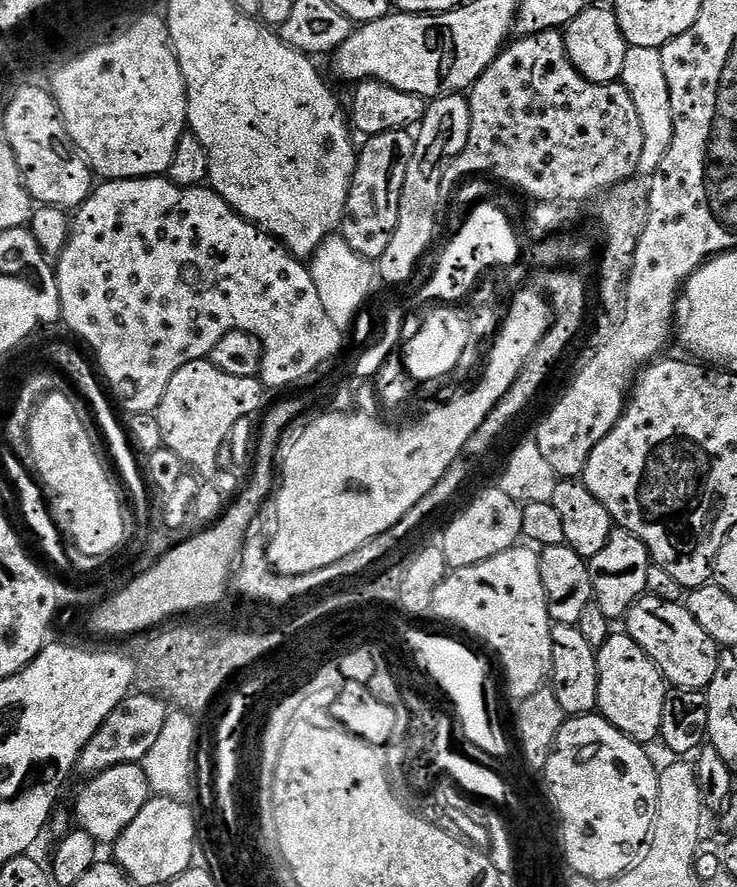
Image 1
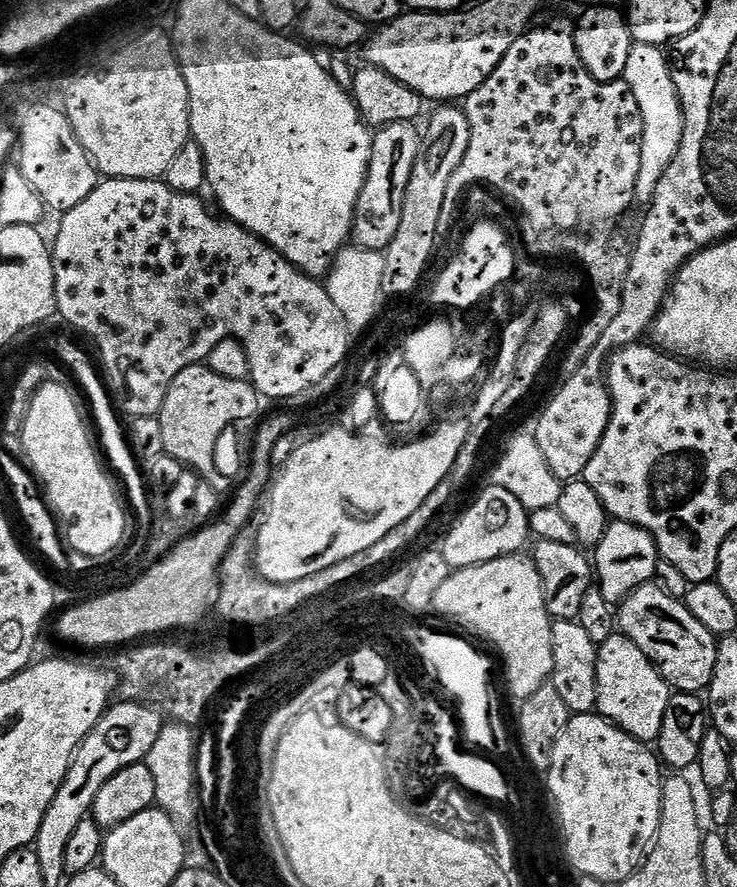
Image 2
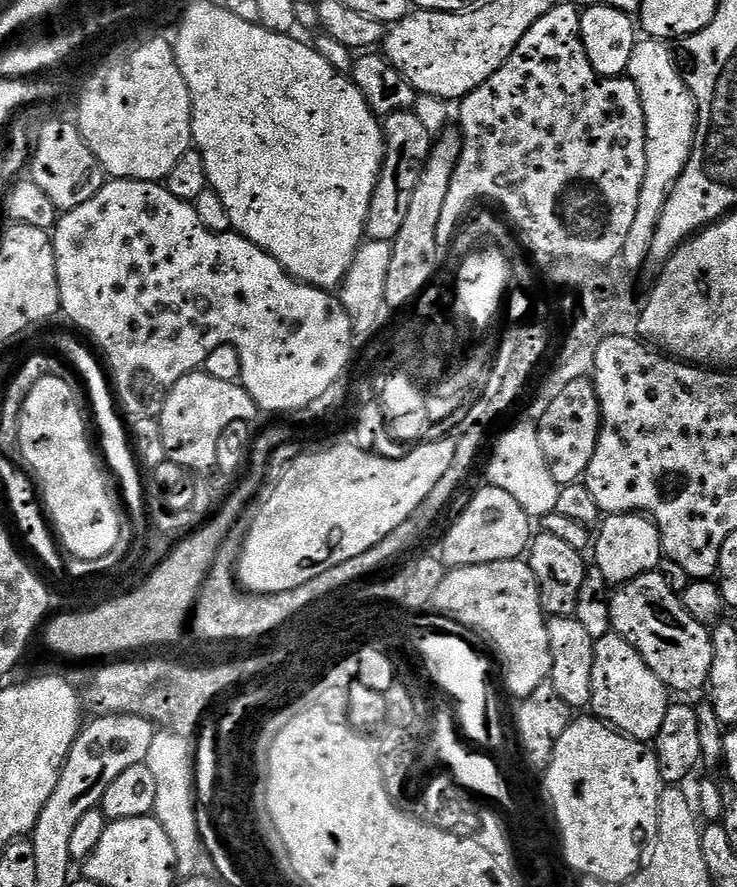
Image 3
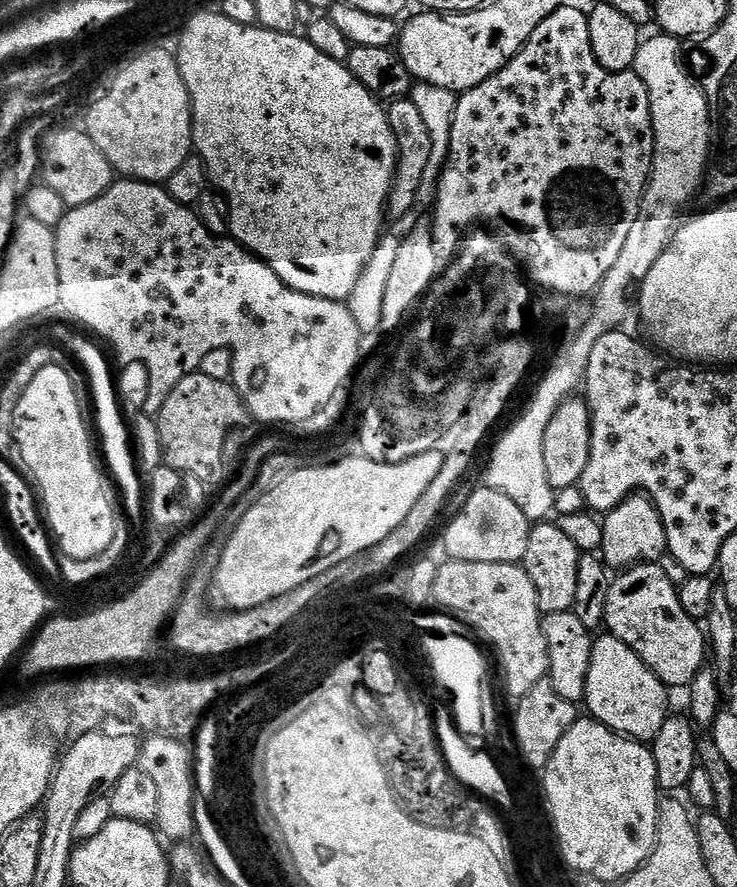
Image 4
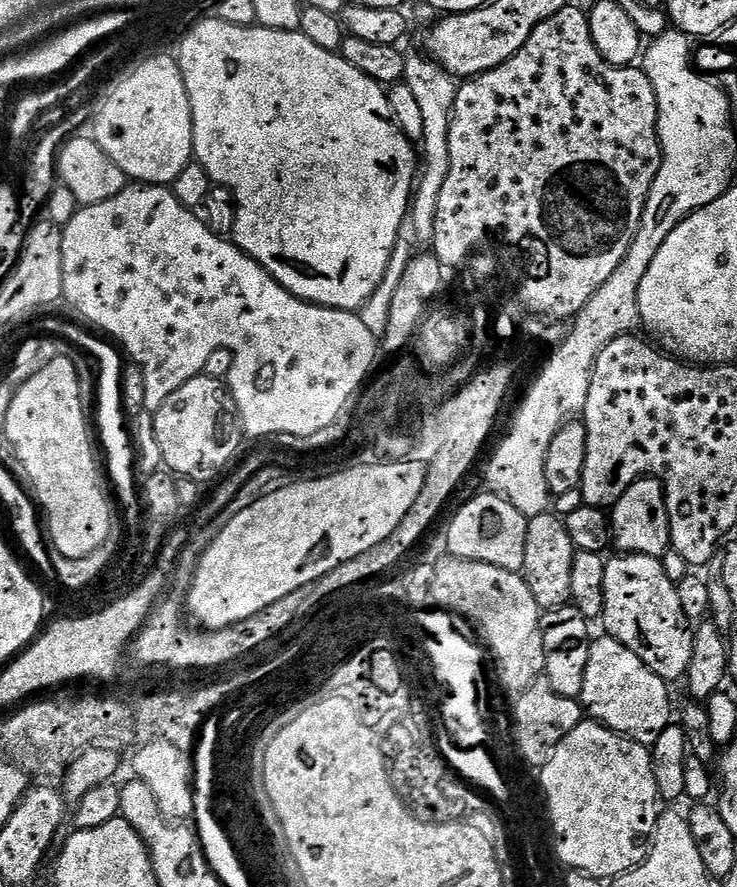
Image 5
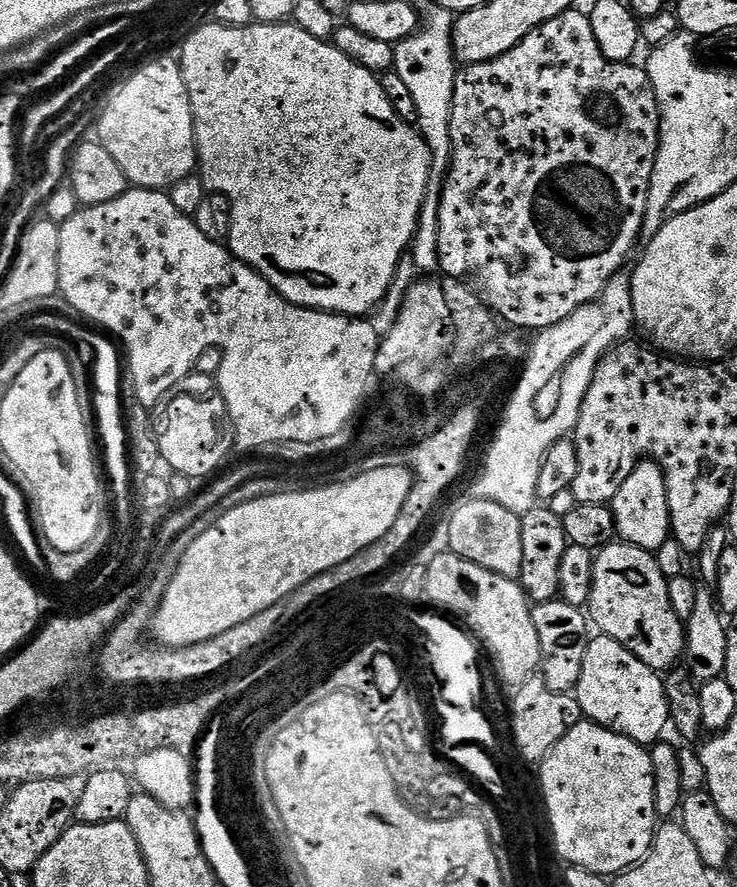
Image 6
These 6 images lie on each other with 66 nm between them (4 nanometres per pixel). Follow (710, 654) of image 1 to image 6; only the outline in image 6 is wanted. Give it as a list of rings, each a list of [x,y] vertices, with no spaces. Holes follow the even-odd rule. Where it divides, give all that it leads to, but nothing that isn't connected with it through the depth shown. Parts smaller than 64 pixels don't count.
[[[613,542],[599,549],[595,553],[595,558],[596,566],[590,605],[590,616],[595,627],[597,624],[603,635],[622,642],[622,646],[626,646],[626,650],[633,652],[639,660],[646,662],[646,666],[650,666],[655,672],[663,673],[665,670],[671,669],[679,661],[676,659],[684,656],[686,624],[674,612],[674,606],[668,593],[669,579],[662,574],[655,555],[633,544]]]

